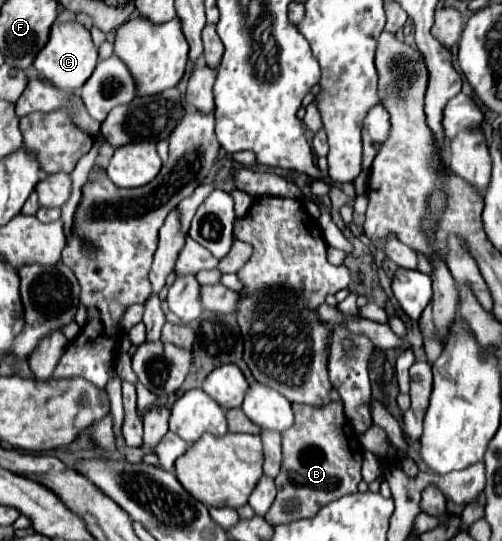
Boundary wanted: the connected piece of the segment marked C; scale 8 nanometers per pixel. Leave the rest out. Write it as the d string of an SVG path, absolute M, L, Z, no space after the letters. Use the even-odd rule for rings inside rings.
M70 21L70 23L52 25L48 43L34 59L34 69L40 73L40 79L48 81L50 85L54 85L58 89L66 89L66 91L76 91L92 75L96 63L98 63L98 51L90 39L90 31L84 29L76 21Z

